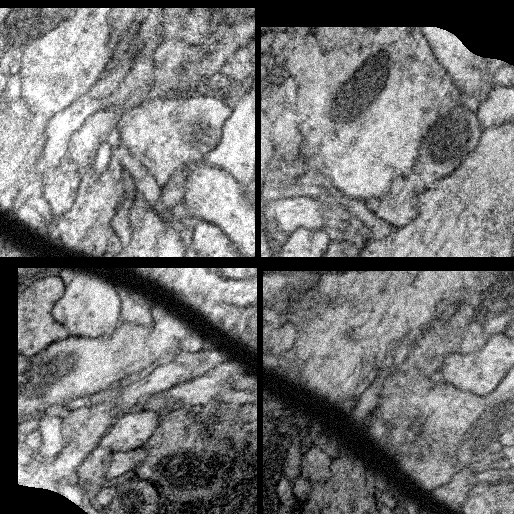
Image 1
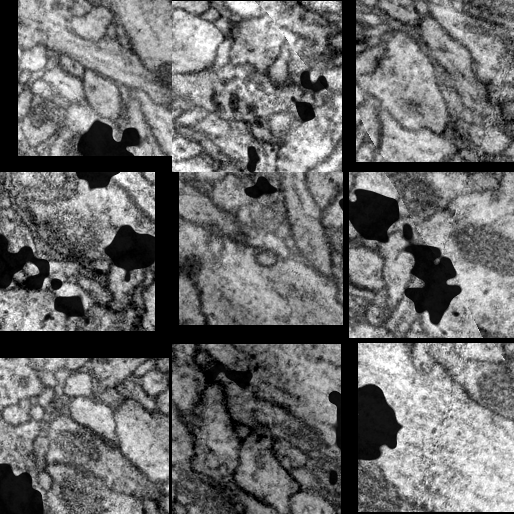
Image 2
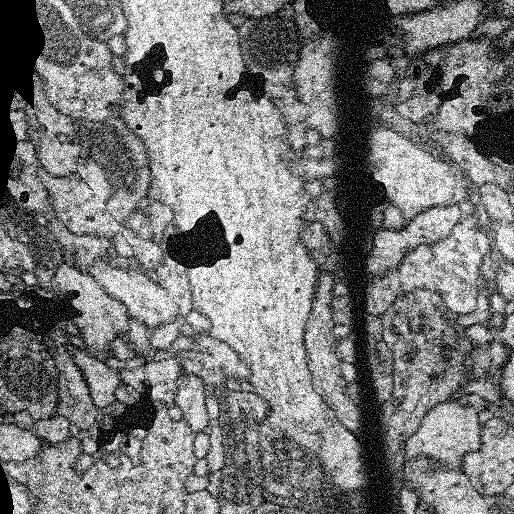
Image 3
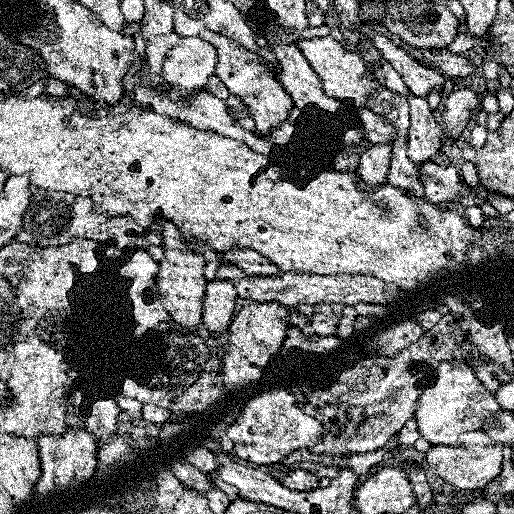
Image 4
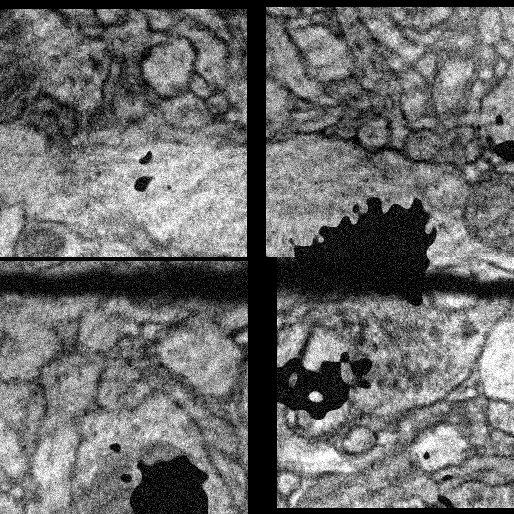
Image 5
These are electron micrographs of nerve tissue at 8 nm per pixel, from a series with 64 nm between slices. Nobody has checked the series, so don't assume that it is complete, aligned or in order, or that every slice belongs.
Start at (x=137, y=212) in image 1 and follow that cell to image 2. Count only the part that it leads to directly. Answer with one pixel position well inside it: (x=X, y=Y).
(x=335, y=78)

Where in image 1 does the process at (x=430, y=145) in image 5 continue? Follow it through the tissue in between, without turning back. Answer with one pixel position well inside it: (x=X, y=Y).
(x=316, y=463)

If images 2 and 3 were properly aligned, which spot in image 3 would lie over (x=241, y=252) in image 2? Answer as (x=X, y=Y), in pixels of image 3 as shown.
(x=295, y=324)

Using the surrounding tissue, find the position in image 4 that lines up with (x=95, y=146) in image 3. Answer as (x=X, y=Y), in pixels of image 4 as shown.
(x=147, y=65)

